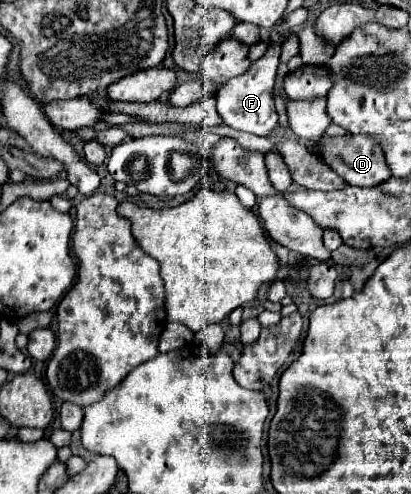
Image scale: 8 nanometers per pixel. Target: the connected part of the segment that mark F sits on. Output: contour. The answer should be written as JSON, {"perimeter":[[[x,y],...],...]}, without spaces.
{"perimeter":[[[269,45],[267,53],[257,59],[251,69],[245,75],[233,77],[219,93],[217,93],[217,113],[223,121],[225,127],[237,129],[237,131],[247,131],[259,137],[267,137],[275,133],[279,127],[279,115],[275,111],[273,103],[273,85],[275,85],[275,75],[279,67],[279,53],[281,45]]]}

